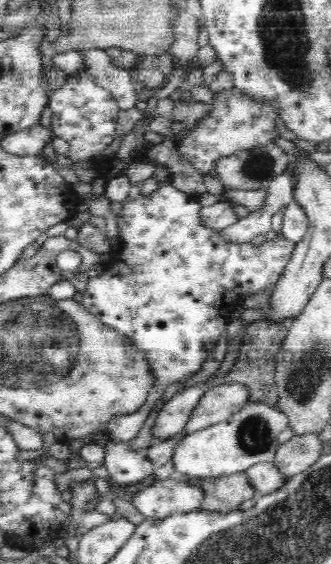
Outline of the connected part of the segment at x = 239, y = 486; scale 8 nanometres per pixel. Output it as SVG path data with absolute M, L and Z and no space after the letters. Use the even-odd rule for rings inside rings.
M247 471L225 475L214 480L189 478L187 481L198 482L205 489L206 501L201 509L233 510L237 509L244 500L258 496Z

